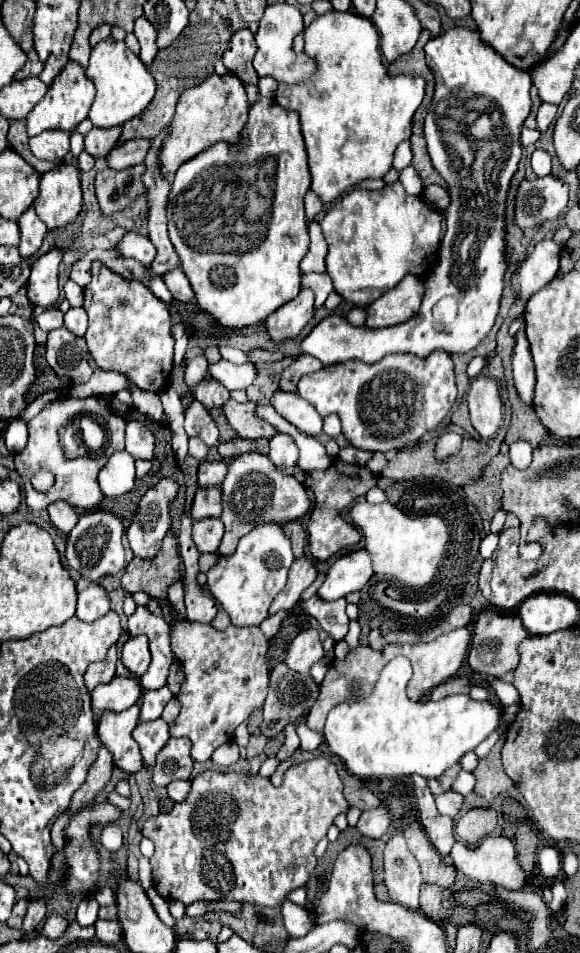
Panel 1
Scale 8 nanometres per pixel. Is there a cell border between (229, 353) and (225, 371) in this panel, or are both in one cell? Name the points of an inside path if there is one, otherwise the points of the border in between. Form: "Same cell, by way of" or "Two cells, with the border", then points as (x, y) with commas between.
Two cells, with the border (222, 360), (230, 361), (230, 363), (235, 363), (236, 365), (243, 365), (244, 363), (248, 362)

